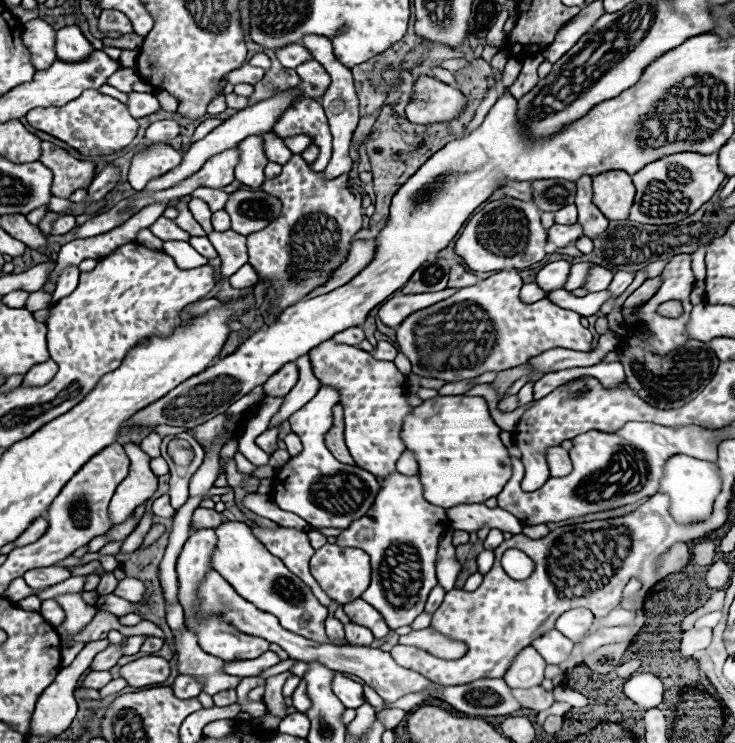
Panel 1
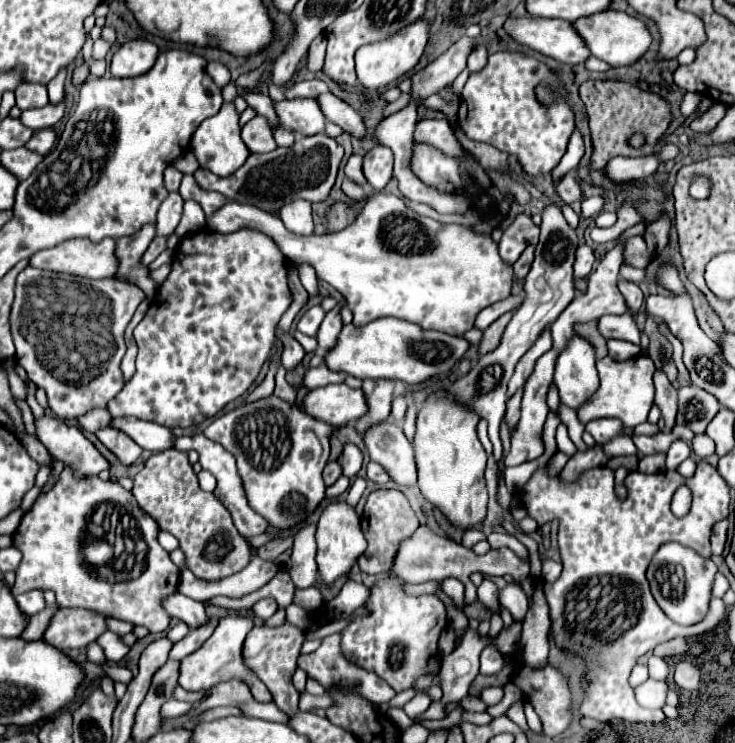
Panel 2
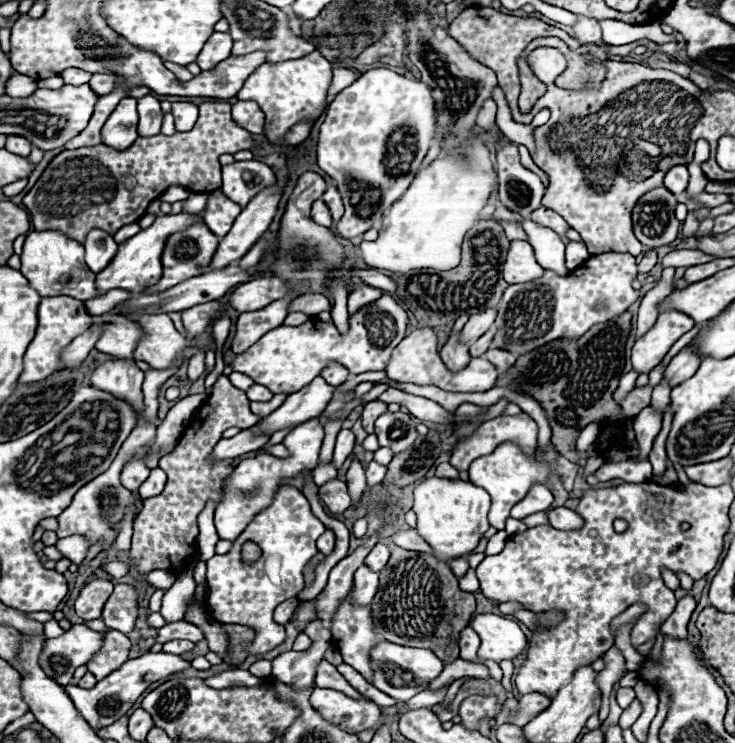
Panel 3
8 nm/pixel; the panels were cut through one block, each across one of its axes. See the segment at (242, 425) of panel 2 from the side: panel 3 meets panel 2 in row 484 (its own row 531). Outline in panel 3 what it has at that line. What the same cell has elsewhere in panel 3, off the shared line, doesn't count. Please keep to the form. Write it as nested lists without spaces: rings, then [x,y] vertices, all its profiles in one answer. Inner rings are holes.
[[[280,486],[274,502],[262,510],[246,530],[234,540],[234,548],[226,556],[214,556],[208,564],[208,598],[206,610],[222,624],[242,624],[256,632],[250,654],[264,654],[284,642],[284,626],[272,620],[274,608],[294,598],[304,588],[304,568],[318,554],[316,540],[326,532],[324,524],[310,512],[308,500],[292,486]],[[244,542],[256,542],[262,556],[254,564],[244,564],[242,546]]]

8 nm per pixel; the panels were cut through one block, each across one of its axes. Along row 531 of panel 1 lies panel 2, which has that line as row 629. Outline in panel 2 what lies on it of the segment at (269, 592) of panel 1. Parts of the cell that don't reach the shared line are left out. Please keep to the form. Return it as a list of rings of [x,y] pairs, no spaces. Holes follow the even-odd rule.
[[[228,616],[224,620],[220,620],[220,624],[216,626],[214,634],[190,656],[186,656],[180,662],[180,678],[178,684],[184,690],[210,690],[216,682],[222,682],[226,678],[240,678],[244,680],[256,702],[272,702],[272,694],[266,690],[266,686],[250,672],[246,670],[246,666],[242,666],[242,642],[246,638],[246,634],[252,630],[252,620],[250,618],[242,618],[242,616]]]

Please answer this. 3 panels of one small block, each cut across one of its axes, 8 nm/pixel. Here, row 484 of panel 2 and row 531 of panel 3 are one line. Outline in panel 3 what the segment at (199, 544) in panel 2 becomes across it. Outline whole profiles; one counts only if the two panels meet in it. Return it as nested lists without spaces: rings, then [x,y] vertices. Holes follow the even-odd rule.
[[[220,376],[214,384],[214,392],[188,420],[174,454],[160,458],[160,468],[168,474],[162,494],[146,498],[142,512],[134,518],[134,536],[128,564],[140,578],[152,570],[168,570],[178,576],[188,568],[192,556],[196,554],[198,516],[210,500],[216,506],[222,502],[226,478],[234,470],[232,460],[212,460],[212,450],[222,438],[224,430],[232,426],[250,428],[256,422],[260,422],[260,416],[250,412],[246,392],[234,388],[226,376]]]

